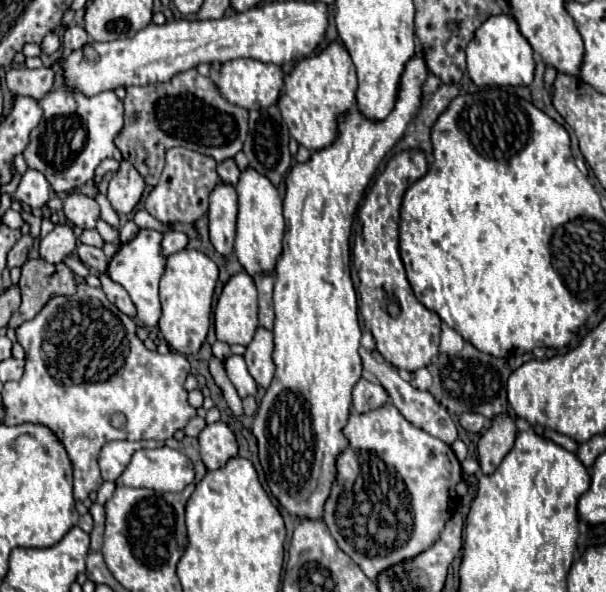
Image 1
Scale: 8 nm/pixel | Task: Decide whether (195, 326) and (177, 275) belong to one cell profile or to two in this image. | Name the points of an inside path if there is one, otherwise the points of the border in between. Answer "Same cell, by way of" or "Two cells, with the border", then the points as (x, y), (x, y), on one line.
Same cell, by way of (200, 321)

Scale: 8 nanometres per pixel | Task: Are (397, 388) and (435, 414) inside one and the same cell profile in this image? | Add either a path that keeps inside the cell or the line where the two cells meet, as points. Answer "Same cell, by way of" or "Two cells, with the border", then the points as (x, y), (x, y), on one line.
Same cell, by way of (398, 403), (425, 419)

